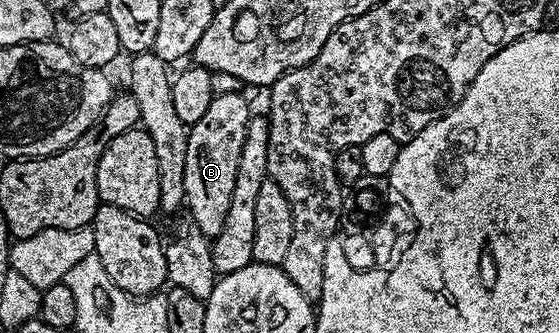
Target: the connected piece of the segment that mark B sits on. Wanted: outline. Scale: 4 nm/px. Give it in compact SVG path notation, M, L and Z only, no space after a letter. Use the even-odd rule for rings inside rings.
M219 91L208 106L204 118L189 129L188 150L184 158L184 208L189 219L200 226L207 238L213 238L224 230L224 218L228 218L228 206L232 206L232 190L240 178L238 163L246 148L246 127L250 124L250 108L238 92Z

